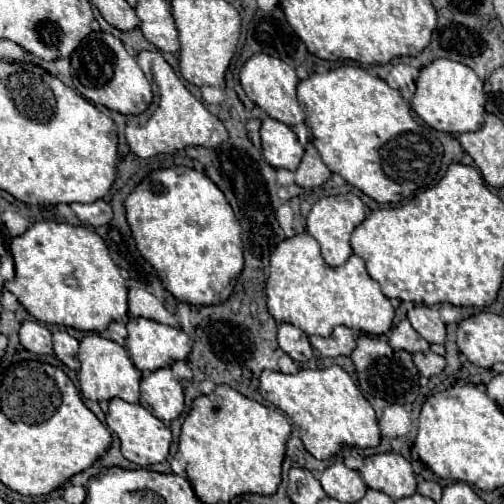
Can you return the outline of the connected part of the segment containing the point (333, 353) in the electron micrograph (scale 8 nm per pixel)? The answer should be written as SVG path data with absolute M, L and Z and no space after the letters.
M336 327L332 331L330 337L310 337L312 347L316 347L320 351L320 355L324 357L338 357L338 355L350 355L356 347L352 329L348 327Z

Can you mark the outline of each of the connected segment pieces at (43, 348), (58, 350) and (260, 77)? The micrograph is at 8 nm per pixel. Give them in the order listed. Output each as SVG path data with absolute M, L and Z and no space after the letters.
M24 321L20 327L20 343L30 353L50 355L52 353L52 333L38 321Z
M56 331L54 333L54 353L56 353L56 357L66 367L70 367L74 371L80 369L80 361L76 357L76 353L78 353L78 341L72 335L68 335L66 331Z
M252 55L240 69L240 85L248 99L256 103L260 109L264 109L272 119L282 121L286 125L304 123L304 113L296 99L298 77L294 73L294 67L290 67L282 59L276 59L272 55Z

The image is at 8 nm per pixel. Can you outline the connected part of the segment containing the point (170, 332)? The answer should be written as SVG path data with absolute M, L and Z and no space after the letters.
M134 317L128 321L126 349L132 363L140 371L156 371L170 367L174 361L186 359L192 343L182 329L156 323L152 319Z

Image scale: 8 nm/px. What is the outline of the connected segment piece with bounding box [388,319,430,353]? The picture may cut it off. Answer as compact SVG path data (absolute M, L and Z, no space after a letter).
M402 319L390 333L388 337L388 345L392 349L404 349L408 353L418 353L418 351L428 351L428 341L420 339L420 335L416 335L416 331L412 331L412 325L408 323L408 319Z

